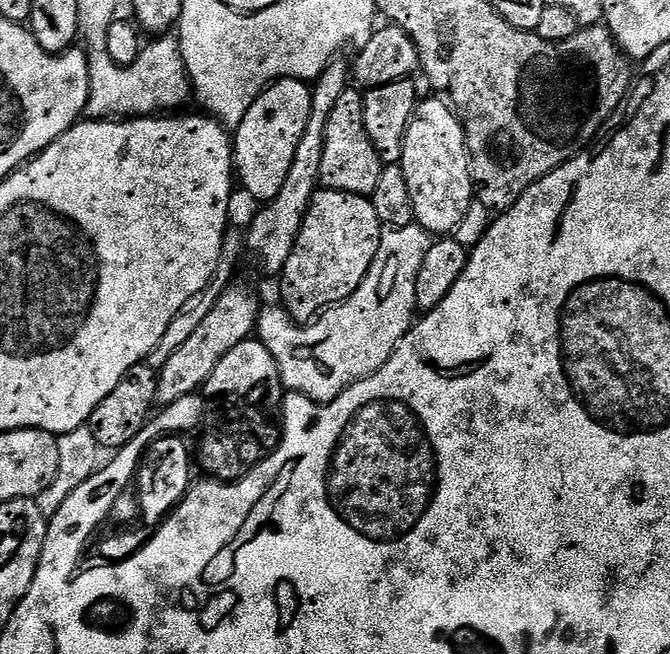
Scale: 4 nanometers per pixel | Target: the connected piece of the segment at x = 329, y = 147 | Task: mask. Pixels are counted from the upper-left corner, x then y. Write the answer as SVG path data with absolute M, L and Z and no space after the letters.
M349 86L339 95L338 102L334 102L334 110L330 110L330 120L326 122L326 134L322 146L319 182L321 189L371 197L382 165L378 158L378 150L374 150L374 142L370 142L370 134L366 134L363 109L364 92L356 86Z

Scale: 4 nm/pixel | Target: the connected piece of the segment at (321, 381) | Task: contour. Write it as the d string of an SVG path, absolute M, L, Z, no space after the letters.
M412 223L405 228L384 228L380 233L378 254L358 290L343 304L334 304L331 308L320 313L311 322L301 326L293 320L287 312L261 311L258 321L258 339L274 354L274 362L280 371L281 385L288 392L300 392L318 404L328 404L342 390L346 390L354 382L366 379L377 372L394 354L398 342L402 342L404 335L412 329L416 311L416 279L418 270L422 270L422 258L426 258L426 250L430 250L433 237Z

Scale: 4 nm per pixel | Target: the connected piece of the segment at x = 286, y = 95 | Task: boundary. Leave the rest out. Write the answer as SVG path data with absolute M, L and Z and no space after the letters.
M278 80L269 84L246 110L246 118L234 130L234 172L244 188L259 202L273 200L294 166L298 142L310 122L312 89L302 80Z

